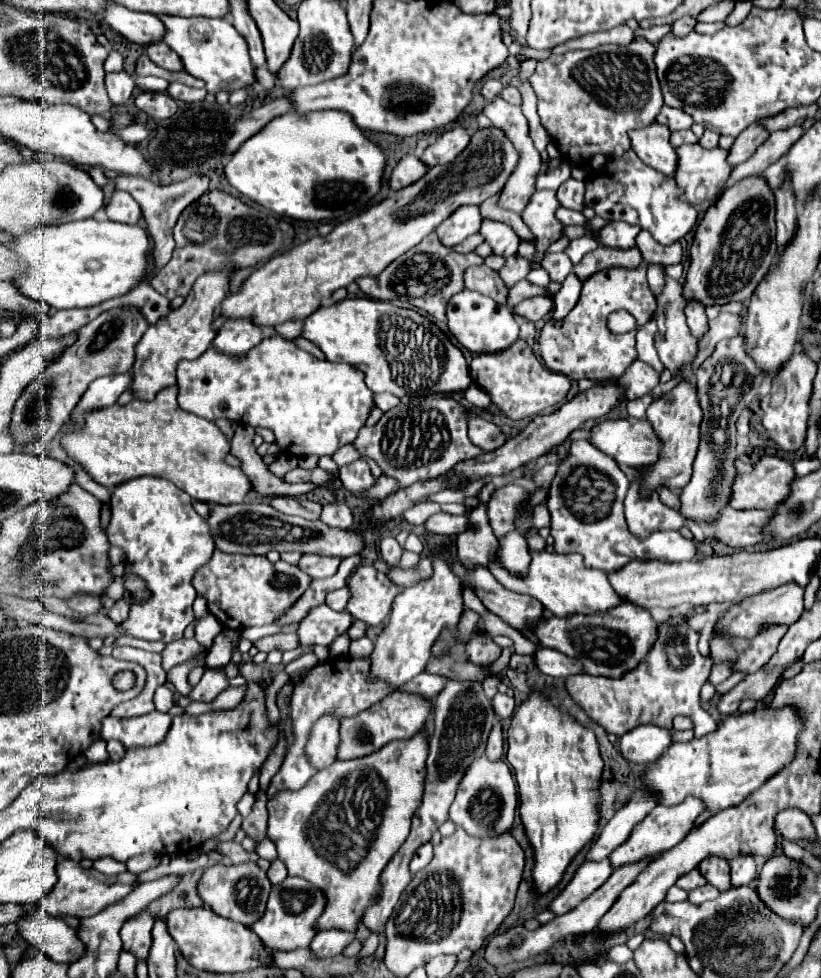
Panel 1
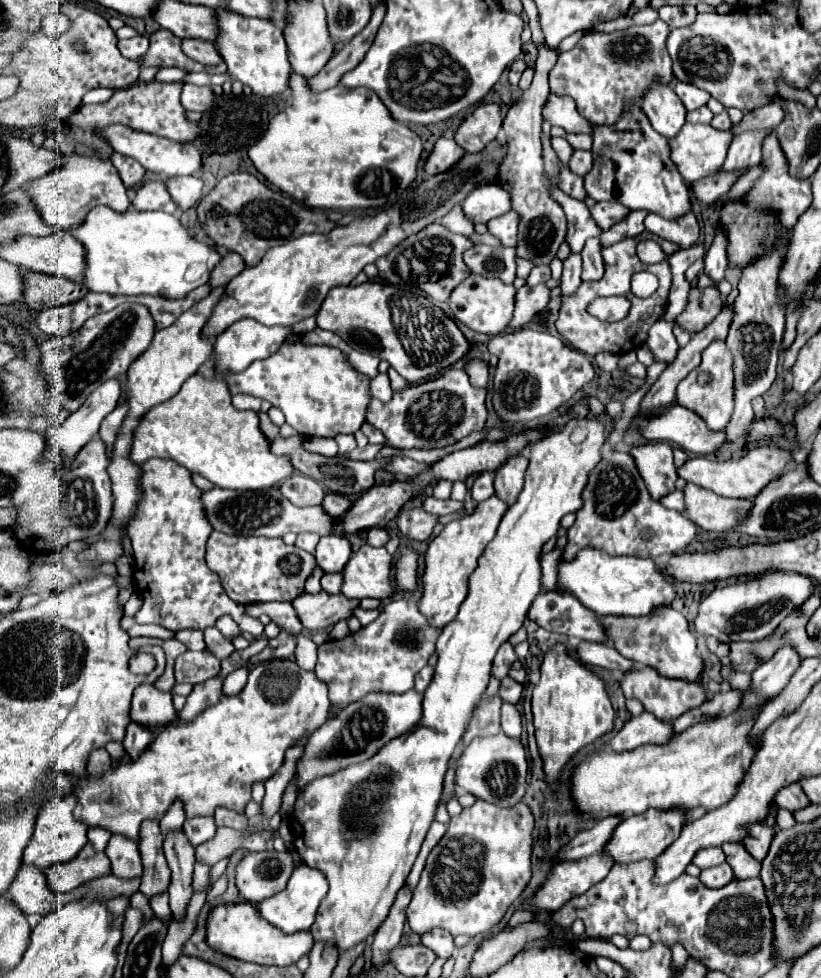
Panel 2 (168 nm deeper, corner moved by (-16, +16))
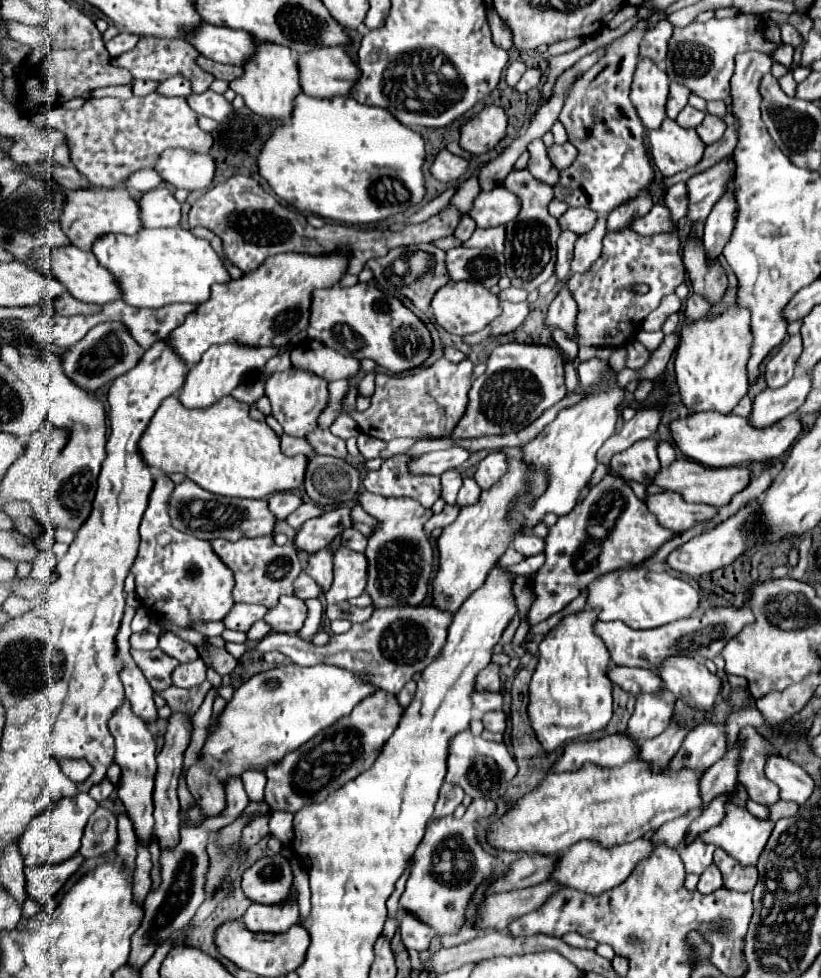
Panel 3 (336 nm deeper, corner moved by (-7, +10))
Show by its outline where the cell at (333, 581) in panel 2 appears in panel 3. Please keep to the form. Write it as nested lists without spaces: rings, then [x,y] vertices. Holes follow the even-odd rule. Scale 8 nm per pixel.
[[[305,572],[295,580],[295,596],[299,598],[319,598],[323,596],[323,588],[317,586]]]

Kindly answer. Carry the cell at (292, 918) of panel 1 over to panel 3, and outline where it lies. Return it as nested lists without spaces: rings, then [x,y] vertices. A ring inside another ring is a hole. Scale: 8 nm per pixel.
[[[291,896],[291,898],[285,898],[279,904],[273,904],[273,906],[251,904],[247,908],[247,912],[243,914],[243,922],[253,932],[283,934],[299,922],[297,898]]]

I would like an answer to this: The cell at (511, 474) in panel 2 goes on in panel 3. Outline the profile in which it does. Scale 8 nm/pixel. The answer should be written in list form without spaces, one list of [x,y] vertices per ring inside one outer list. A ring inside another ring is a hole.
[[[491,452],[485,456],[475,472],[475,482],[487,490],[491,488],[503,474],[507,472],[507,454],[505,452]]]

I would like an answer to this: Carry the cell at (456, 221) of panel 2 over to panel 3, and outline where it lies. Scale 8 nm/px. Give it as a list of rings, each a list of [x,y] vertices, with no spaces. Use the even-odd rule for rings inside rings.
[[[231,176],[223,184],[211,188],[205,196],[201,196],[189,210],[189,226],[203,226],[215,232],[223,240],[223,250],[227,258],[241,268],[243,272],[255,270],[267,256],[279,252],[301,252],[301,254],[323,254],[331,252],[337,244],[349,244],[353,250],[353,260],[349,262],[349,274],[359,274],[365,268],[369,258],[377,258],[387,254],[391,248],[419,244],[419,242],[435,242],[439,238],[451,236],[461,222],[463,212],[455,206],[447,206],[439,214],[431,216],[421,224],[407,224],[401,230],[389,230],[387,226],[347,226],[347,224],[325,224],[323,228],[313,228],[293,206],[277,200],[267,194],[253,178],[249,176]]]

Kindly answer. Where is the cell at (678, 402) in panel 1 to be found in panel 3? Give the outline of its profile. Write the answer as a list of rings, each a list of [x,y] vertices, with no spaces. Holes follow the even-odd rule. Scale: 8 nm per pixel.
[[[729,306],[715,320],[701,318],[695,324],[683,326],[675,358],[675,378],[681,404],[693,412],[715,410],[719,414],[729,414],[749,388],[745,374],[749,344],[749,312],[737,306]]]

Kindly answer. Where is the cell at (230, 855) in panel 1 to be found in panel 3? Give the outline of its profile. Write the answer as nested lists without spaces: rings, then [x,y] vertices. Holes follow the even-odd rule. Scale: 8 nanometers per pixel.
[[[191,766],[185,780],[189,792],[195,796],[199,808],[207,818],[219,816],[225,810],[225,788],[219,786],[219,782],[215,782],[215,778],[211,778],[211,774],[203,770],[203,766]]]

